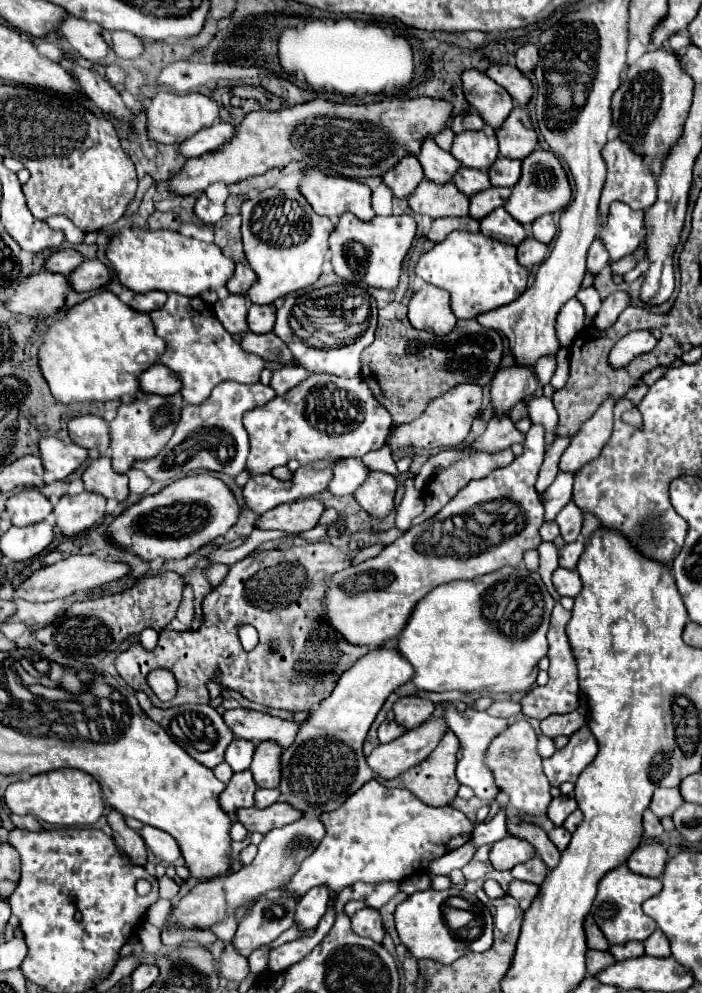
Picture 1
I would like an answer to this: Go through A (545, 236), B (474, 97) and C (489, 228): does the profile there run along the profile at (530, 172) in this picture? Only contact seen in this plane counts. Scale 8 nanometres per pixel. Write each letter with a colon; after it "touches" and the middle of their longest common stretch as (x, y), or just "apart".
A: touches (541, 216)
B: apart
C: touches (512, 216)

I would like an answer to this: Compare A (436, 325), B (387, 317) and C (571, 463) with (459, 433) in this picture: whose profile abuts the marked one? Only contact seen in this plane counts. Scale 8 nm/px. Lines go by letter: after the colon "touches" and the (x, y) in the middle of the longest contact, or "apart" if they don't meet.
A: apart
B: touches (435, 399)
C: apart

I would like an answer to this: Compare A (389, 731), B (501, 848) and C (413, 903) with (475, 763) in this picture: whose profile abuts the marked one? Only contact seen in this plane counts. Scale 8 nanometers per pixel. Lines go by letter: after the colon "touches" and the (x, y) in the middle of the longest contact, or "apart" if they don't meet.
A: apart
B: apart
C: apart

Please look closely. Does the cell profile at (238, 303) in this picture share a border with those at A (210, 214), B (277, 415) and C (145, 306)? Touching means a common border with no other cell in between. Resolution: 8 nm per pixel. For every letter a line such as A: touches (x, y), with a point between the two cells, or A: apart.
A: apart
B: apart
C: apart

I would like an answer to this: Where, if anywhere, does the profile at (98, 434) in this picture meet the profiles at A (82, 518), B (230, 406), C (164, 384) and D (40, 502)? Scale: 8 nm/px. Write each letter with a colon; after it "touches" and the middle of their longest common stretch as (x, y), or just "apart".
A: apart
B: apart
C: apart
D: apart

